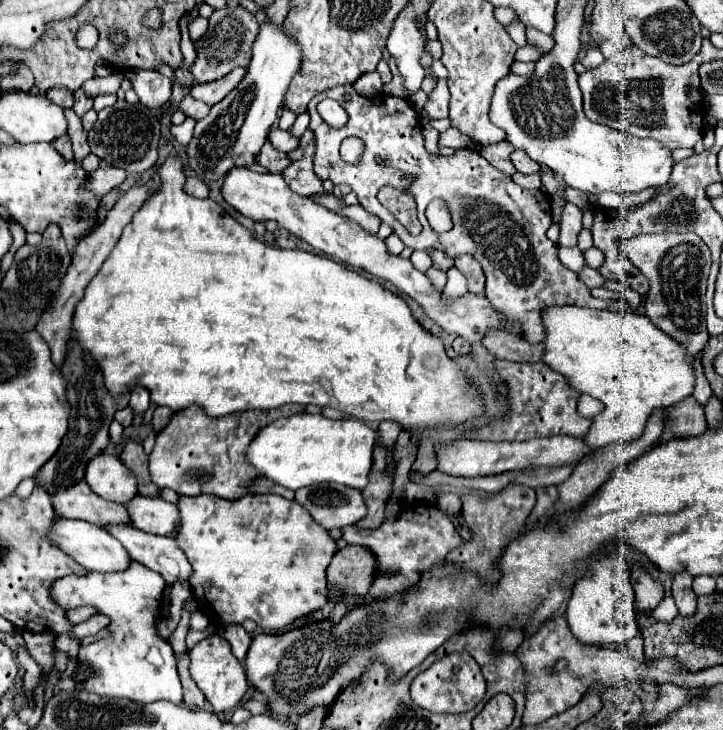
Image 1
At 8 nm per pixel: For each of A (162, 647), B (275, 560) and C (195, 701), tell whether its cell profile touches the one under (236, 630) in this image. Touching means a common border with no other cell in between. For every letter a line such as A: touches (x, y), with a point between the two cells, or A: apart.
A: apart
B: touches (230, 623)
C: apart

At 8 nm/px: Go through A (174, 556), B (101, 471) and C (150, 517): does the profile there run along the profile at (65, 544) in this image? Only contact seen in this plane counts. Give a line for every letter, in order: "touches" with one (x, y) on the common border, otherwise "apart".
A: touches (118, 540)
B: apart
C: apart

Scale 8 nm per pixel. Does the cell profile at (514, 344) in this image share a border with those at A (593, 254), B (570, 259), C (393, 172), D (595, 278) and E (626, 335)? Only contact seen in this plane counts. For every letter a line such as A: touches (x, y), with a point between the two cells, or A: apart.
A: apart
B: apart
C: touches (528, 341)
D: apart
E: touches (542, 351)

